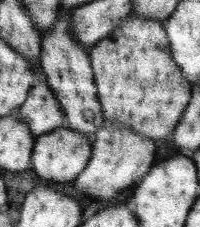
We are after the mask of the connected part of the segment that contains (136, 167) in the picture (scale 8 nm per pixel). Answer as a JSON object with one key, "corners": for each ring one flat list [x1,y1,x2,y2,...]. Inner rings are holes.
{"corners":[[106,120,96,129,91,145,91,158,86,168,74,179,74,190,92,200,108,204,125,188,134,188,137,182,155,164,157,144,124,125,115,125]]}

